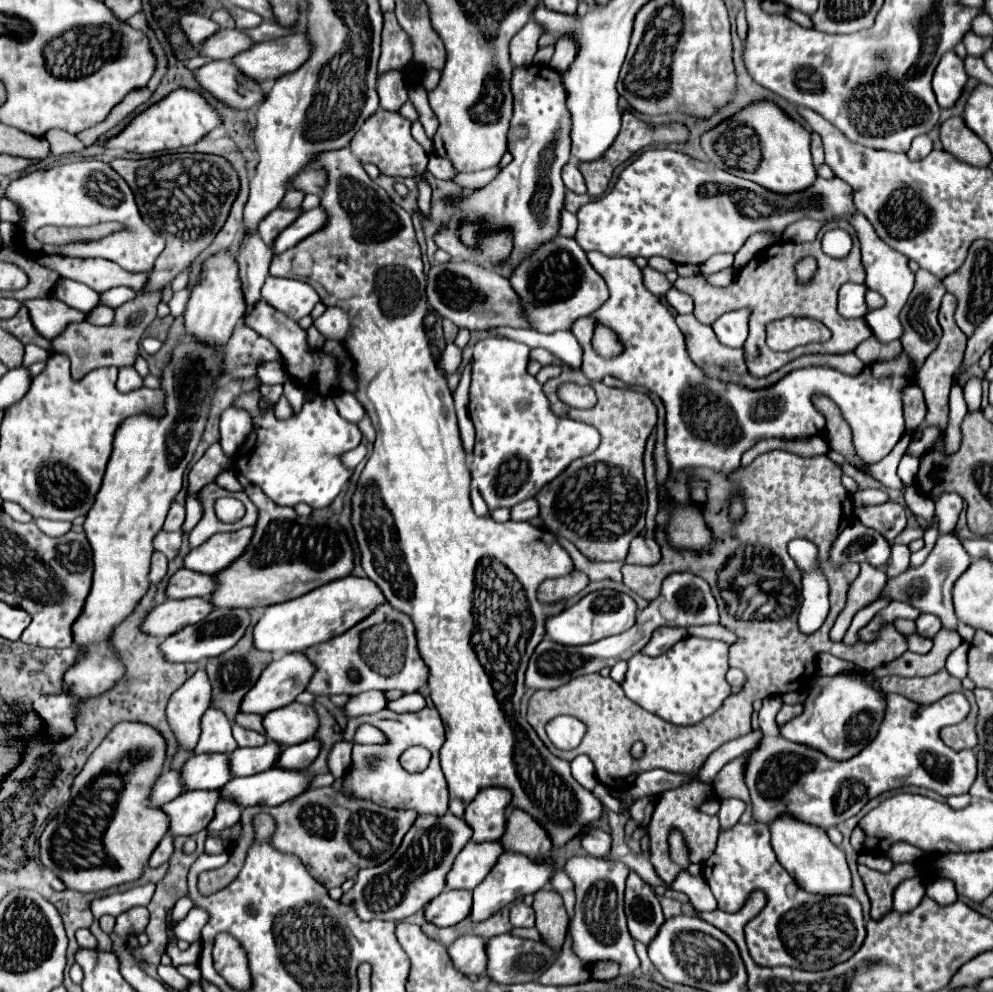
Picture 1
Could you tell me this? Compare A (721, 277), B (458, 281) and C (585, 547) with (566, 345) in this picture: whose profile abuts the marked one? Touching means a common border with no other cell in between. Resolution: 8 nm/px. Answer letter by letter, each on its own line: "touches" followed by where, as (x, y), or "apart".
A: apart
B: touches (511, 327)
C: touches (571, 366)

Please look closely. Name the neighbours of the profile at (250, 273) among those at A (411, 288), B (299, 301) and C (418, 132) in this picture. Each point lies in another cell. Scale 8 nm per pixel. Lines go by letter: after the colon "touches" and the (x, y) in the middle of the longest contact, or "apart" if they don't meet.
A: touches (269, 264)
B: touches (262, 287)
C: apart

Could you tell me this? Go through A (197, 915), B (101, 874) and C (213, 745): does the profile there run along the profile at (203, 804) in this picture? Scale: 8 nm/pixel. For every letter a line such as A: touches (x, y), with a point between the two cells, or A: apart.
A: apart
B: touches (167, 817)
C: apart

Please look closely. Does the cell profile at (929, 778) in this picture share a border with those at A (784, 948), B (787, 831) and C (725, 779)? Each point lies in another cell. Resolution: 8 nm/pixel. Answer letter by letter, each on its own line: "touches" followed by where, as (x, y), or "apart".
A: touches (762, 822)
B: touches (799, 819)
C: touches (743, 778)

